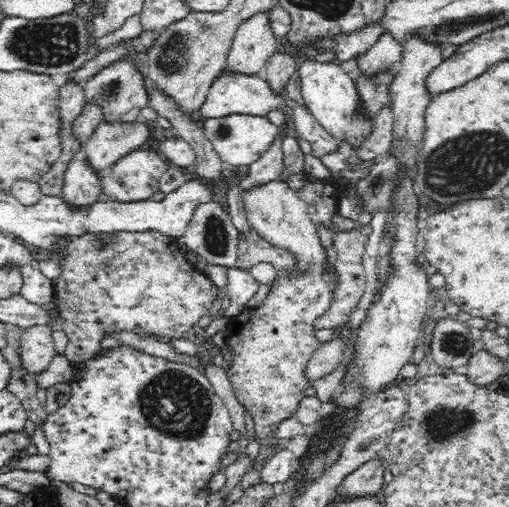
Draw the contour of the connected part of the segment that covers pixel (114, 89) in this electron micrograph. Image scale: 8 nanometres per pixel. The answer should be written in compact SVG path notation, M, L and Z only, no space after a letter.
M123 59L114 62L110 67L103 69L97 76L91 77L83 84L86 102L99 104L103 119L121 119L123 122L131 122L142 119L140 111L149 103L149 94L145 88L140 67L133 60Z

